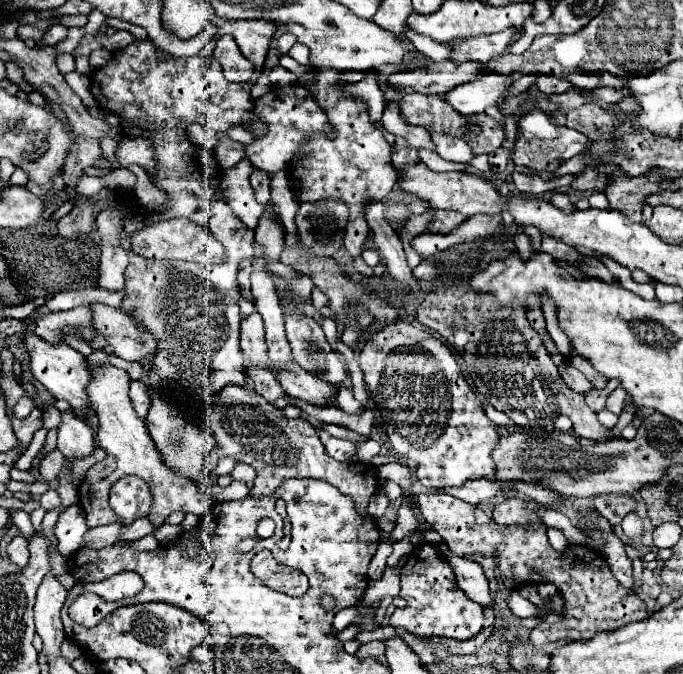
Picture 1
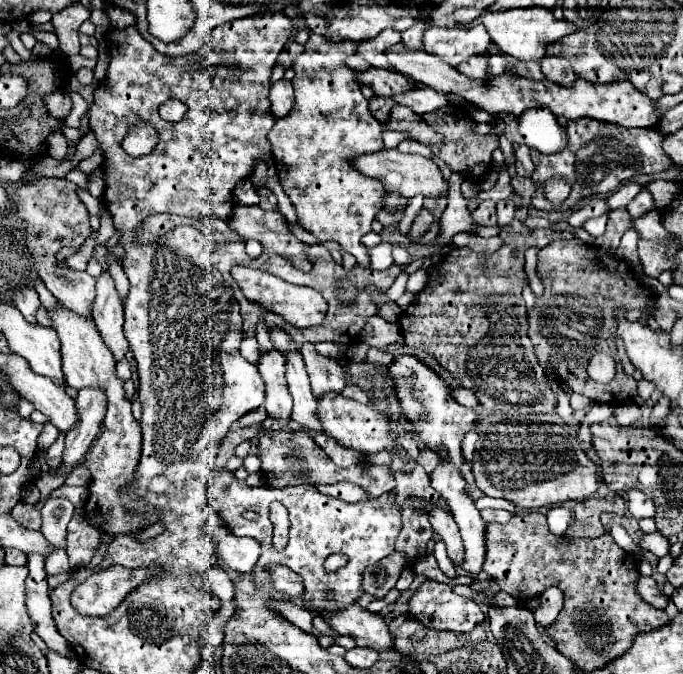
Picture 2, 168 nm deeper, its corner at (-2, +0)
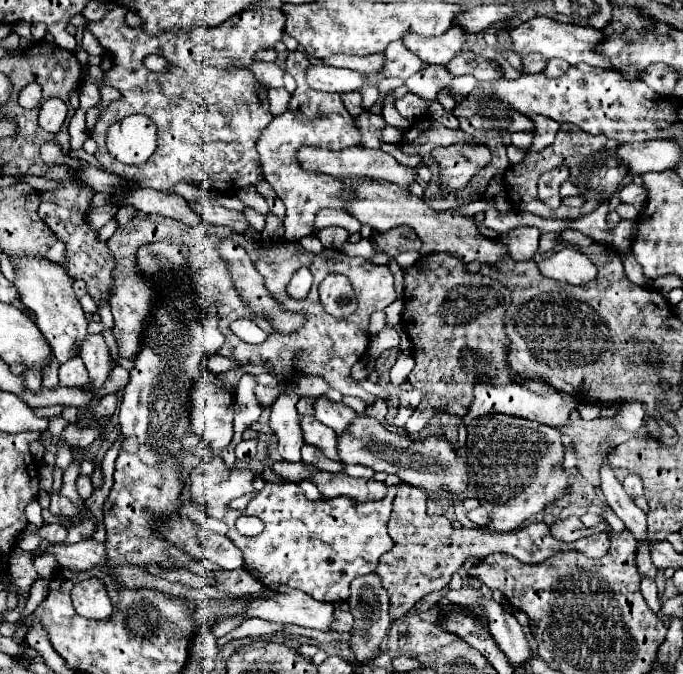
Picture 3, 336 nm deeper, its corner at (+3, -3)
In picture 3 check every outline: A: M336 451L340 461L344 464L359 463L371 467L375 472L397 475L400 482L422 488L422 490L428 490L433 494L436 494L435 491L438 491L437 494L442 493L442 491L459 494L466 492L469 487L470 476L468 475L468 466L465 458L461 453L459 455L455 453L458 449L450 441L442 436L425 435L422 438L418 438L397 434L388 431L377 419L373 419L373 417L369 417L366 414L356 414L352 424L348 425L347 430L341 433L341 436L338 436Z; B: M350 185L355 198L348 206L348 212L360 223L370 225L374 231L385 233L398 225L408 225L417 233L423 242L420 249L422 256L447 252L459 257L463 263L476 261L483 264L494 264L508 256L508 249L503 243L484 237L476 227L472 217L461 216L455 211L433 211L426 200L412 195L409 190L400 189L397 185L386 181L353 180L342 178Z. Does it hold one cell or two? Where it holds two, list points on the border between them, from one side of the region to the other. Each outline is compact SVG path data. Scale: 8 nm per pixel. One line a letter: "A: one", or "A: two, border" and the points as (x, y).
A: one
B: one

